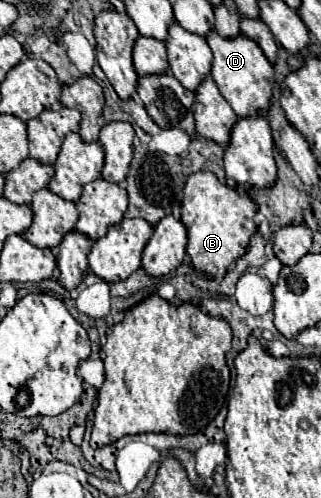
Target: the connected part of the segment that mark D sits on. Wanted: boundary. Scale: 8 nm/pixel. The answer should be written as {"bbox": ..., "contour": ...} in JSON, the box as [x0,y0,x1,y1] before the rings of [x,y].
{"bbox":[207,30,275,118],"contour":[[[215,30],[207,36],[207,44],[213,52],[211,76],[221,92],[221,96],[233,108],[233,112],[239,118],[265,116],[271,108],[275,78],[273,78],[273,66],[267,62],[263,50],[259,50],[259,46],[255,46],[255,42],[251,42],[249,38],[243,38],[243,34],[239,34],[237,38],[225,40]]]}

